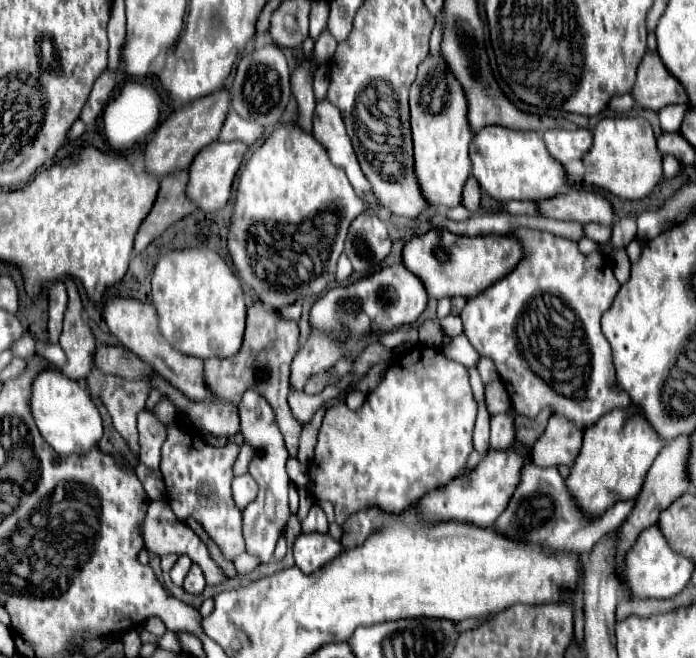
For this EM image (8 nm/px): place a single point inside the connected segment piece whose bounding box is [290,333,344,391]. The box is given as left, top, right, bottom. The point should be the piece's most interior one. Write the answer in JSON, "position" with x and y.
{"position":[319,352]}

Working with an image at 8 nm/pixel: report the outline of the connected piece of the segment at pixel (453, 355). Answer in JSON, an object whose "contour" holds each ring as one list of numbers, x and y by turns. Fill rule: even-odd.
{"contour":[[464,333,458,335,458,337,454,337,452,343,450,343,446,349,442,349,442,353,444,353,448,359,454,359,454,361,462,363,464,367,474,367,476,361,478,361,478,357,480,357,478,351,472,349,472,345,470,345,470,341,466,339]]}

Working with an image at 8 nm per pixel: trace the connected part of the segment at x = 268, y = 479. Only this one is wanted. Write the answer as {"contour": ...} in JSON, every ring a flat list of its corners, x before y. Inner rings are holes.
{"contour":[[246,391,242,401,238,403,238,413,240,413,240,433,244,437,244,443,254,447,254,457,250,461,250,475,256,479,260,491,258,497,242,511,244,513,244,539,246,539,246,551,252,555,258,555,262,563,268,563,272,559,278,535,282,527,290,519,290,509,288,509,288,473,286,473,286,459,288,451,282,443,282,435,278,431,278,425,274,423,274,411,270,403,258,395,256,391]]}

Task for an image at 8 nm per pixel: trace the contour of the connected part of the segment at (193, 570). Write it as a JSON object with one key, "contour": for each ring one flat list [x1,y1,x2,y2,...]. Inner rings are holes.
{"contour":[[192,563,192,567,190,567,190,571,188,571,182,587,184,587,188,593,194,593,194,595,198,595,198,593,204,591,204,587,206,587,204,575,202,575,202,569,200,569,196,563]]}

